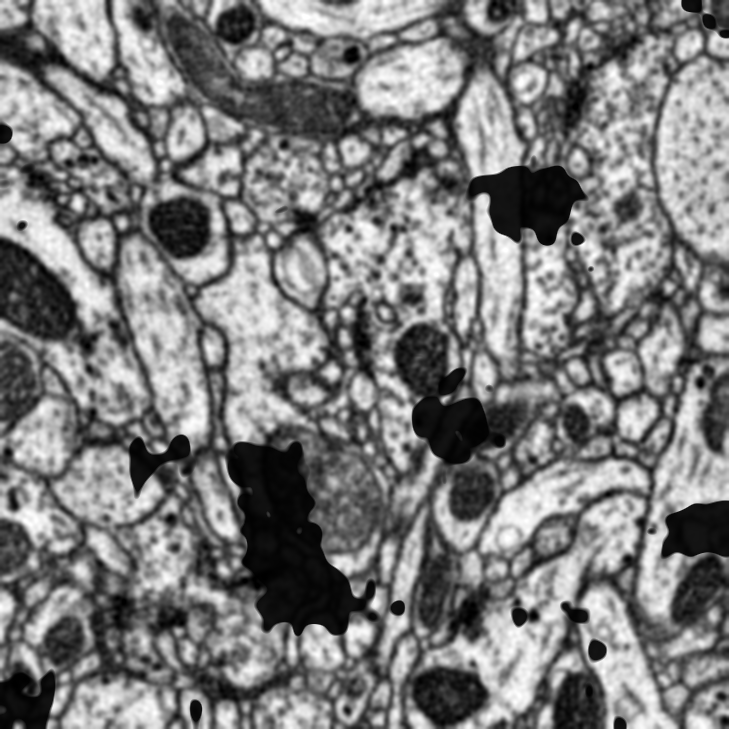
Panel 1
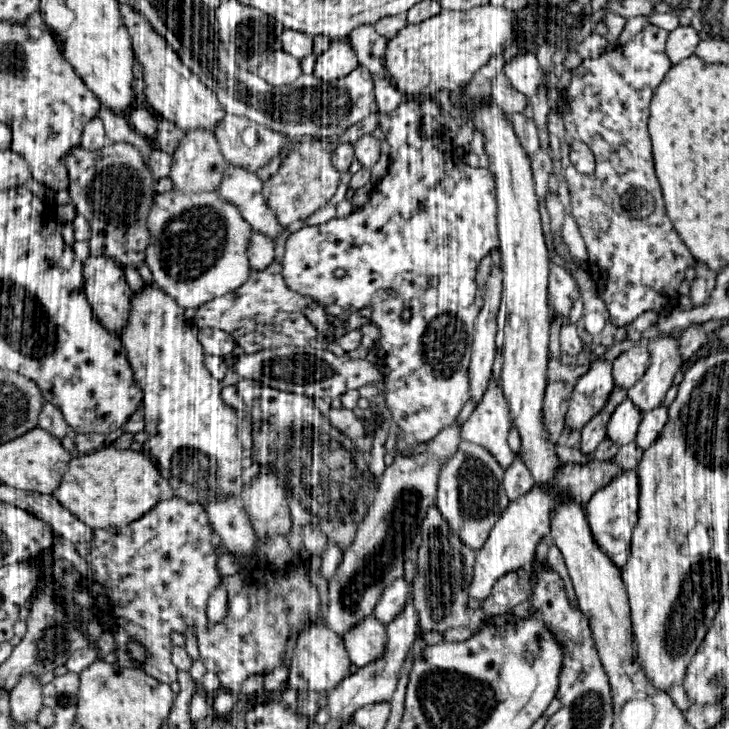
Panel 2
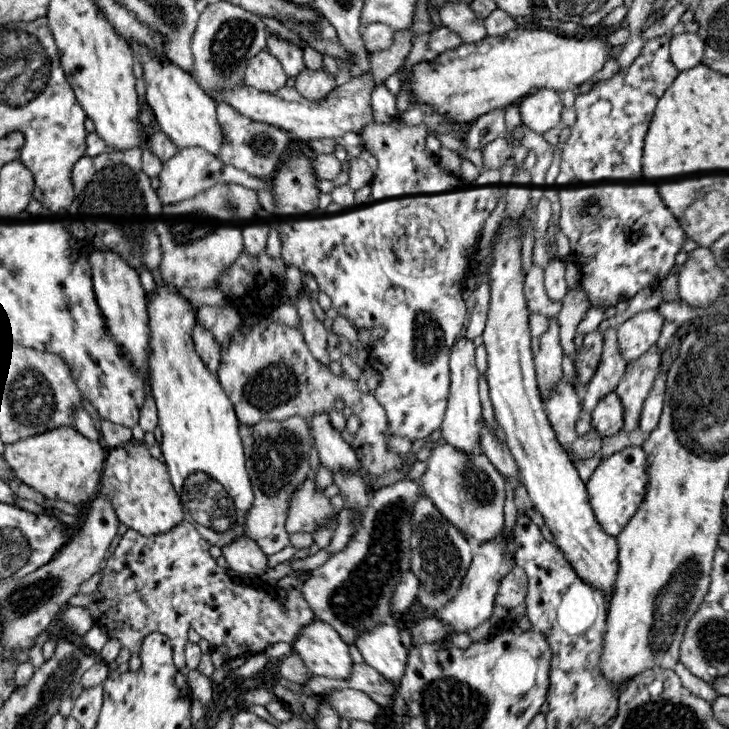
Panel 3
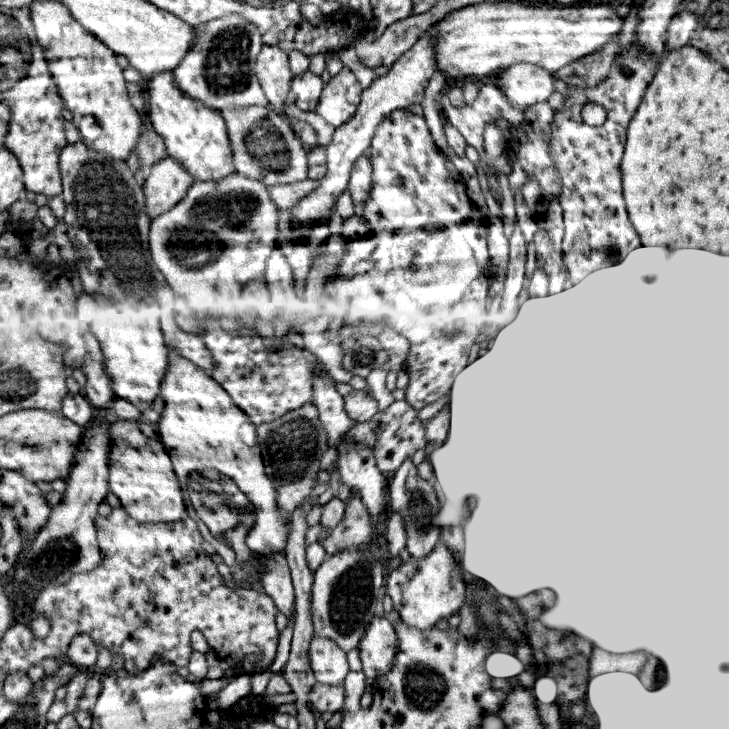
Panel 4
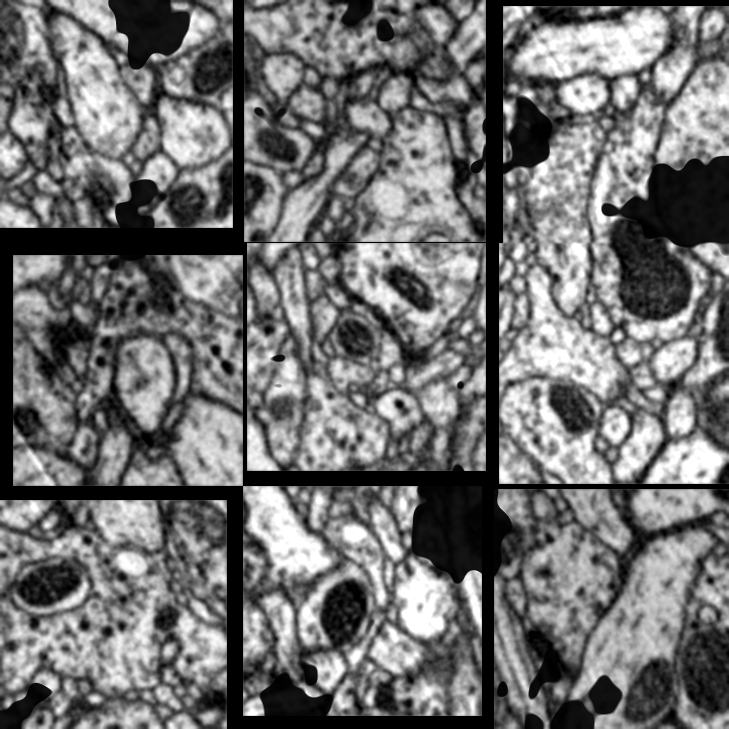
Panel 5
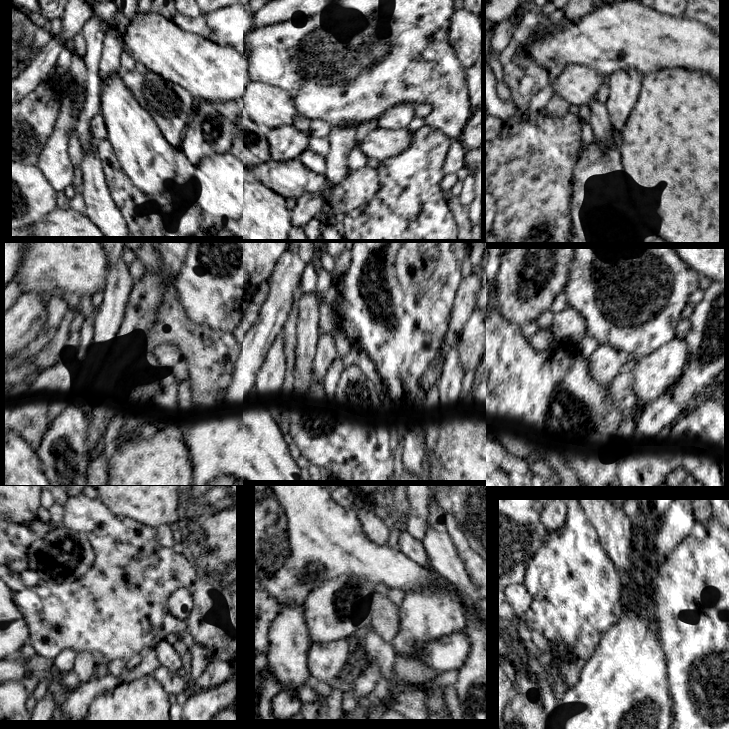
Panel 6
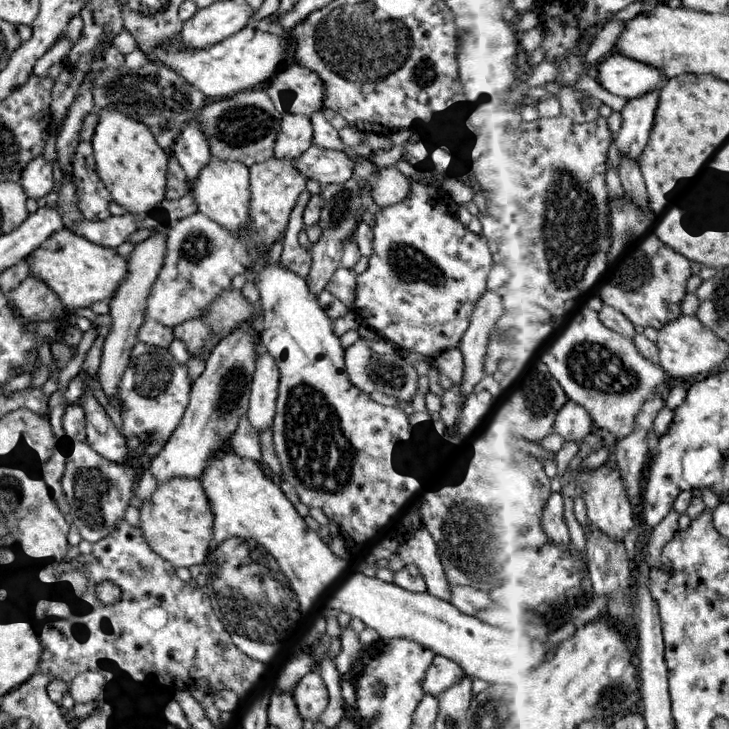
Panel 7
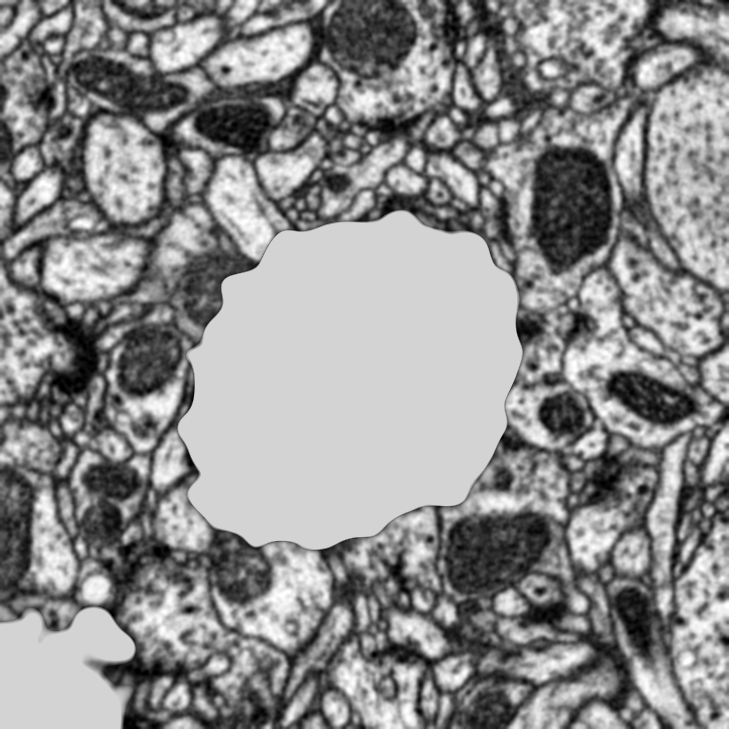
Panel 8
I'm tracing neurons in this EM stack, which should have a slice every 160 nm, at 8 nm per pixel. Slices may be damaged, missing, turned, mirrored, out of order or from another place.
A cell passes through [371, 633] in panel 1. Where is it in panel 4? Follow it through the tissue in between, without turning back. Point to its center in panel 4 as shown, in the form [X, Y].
[376, 650]

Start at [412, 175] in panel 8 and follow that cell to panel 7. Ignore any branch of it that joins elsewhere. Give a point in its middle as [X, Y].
[388, 186]

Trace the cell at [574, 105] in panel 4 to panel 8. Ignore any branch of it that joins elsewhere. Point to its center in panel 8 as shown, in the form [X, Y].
[683, 313]

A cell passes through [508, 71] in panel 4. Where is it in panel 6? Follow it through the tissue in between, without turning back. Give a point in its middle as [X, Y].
[575, 85]

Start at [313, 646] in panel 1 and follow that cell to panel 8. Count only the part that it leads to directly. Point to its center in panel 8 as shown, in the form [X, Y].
[334, 706]

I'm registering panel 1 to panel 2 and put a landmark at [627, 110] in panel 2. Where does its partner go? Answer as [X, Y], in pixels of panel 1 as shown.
[630, 110]

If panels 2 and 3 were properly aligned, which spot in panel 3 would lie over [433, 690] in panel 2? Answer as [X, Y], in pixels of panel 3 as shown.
[434, 697]

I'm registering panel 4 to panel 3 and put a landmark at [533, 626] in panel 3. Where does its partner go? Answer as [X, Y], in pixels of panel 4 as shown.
[520, 616]

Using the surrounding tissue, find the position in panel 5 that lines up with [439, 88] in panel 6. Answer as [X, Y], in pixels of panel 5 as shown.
[432, 85]

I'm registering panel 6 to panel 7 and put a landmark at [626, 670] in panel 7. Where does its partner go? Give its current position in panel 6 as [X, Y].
[646, 704]

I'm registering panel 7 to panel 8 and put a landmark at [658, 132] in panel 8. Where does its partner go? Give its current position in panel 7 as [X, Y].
[656, 141]

